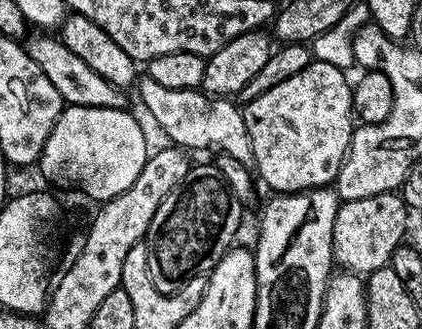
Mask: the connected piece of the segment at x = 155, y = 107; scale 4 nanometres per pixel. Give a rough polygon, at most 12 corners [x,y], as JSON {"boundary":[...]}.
{"boundary":[[143,75],[139,101],[172,146],[254,166],[243,109]]}

